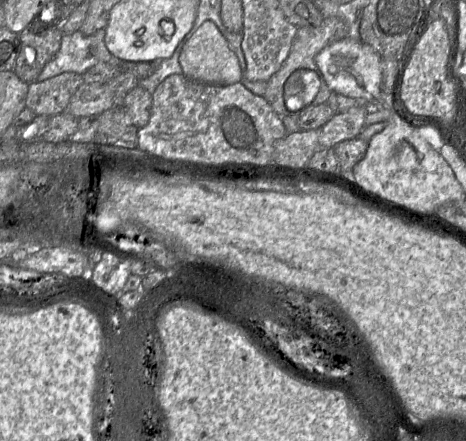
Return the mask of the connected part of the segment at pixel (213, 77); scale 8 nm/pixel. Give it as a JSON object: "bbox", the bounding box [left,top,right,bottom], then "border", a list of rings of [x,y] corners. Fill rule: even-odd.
{"bbox":[179,20,243,85],"border":[[[210,20],[203,22],[185,43],[179,55],[179,63],[183,75],[189,80],[199,83],[231,85],[240,82],[243,78],[243,71],[236,54],[217,25]]]}

